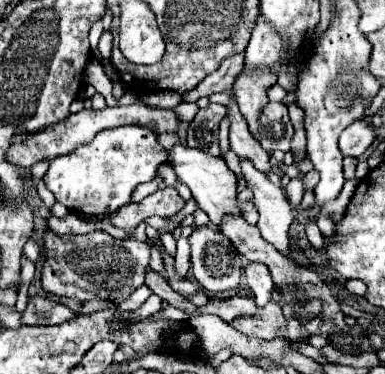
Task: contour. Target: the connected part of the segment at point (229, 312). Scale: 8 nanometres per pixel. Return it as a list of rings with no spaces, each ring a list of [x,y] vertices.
[[[233,295],[233,297],[227,297],[227,299],[211,297],[207,305],[199,307],[199,313],[211,313],[211,315],[221,317],[223,321],[231,321],[239,315],[253,315],[255,309],[257,309],[257,305],[255,305],[253,299]]]

